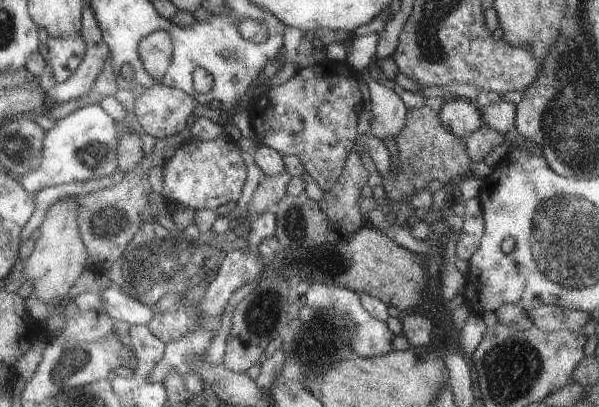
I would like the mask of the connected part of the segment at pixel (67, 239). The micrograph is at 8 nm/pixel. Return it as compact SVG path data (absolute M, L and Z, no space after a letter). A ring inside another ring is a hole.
M66 195L50 205L43 216L43 222L37 228L39 238L34 242L31 254L23 261L23 269L20 274L25 281L31 281L31 292L39 301L55 306L55 304L59 305L67 300L69 288L87 267L87 254L77 230L75 198Z

